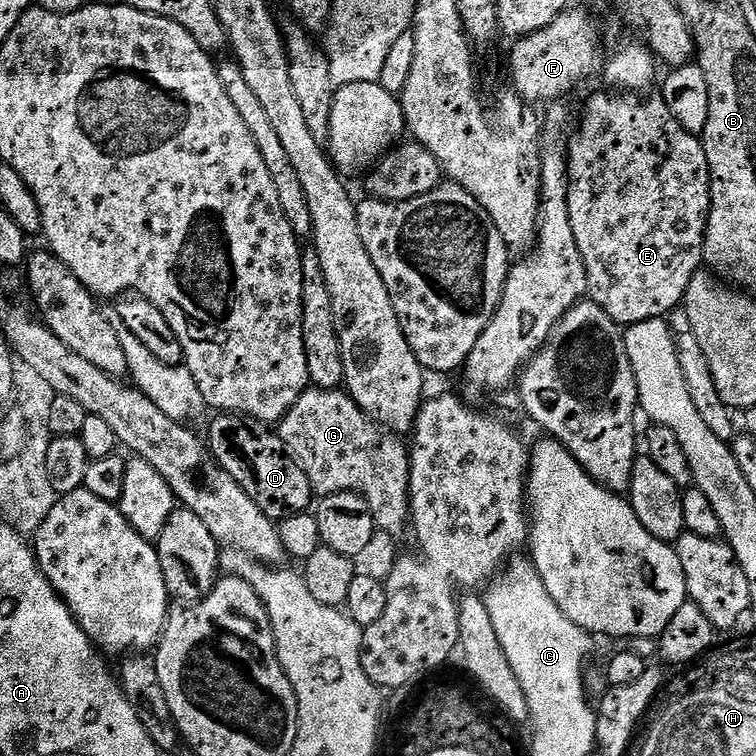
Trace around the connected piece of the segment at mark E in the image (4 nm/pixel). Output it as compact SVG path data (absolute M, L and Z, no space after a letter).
M612 90L596 92L584 104L584 117L580 120L580 129L572 140L572 149L567 149L568 168L568 213L570 226L574 230L574 242L582 254L588 279L588 296L609 318L621 326L658 320L667 317L675 308L681 307L684 295L690 286L690 278L701 271L704 264L704 231L708 225L708 211L712 205L712 175L708 169L706 150L699 135L688 132L670 114L666 102L659 95L645 98L640 94L617 94Z

